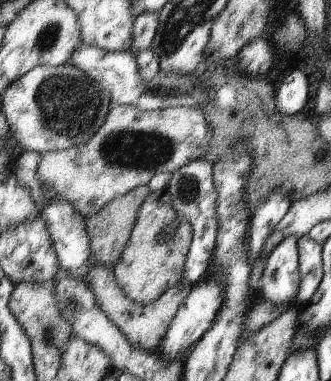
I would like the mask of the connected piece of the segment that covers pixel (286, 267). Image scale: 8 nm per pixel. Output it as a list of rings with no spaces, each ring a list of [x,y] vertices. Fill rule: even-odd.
[[[288,236],[284,238],[280,244],[271,252],[268,257],[266,268],[261,278],[261,291],[264,300],[276,306],[295,306],[296,294],[300,292],[300,282],[302,282],[302,274],[300,274],[300,264],[298,256],[298,237]]]

